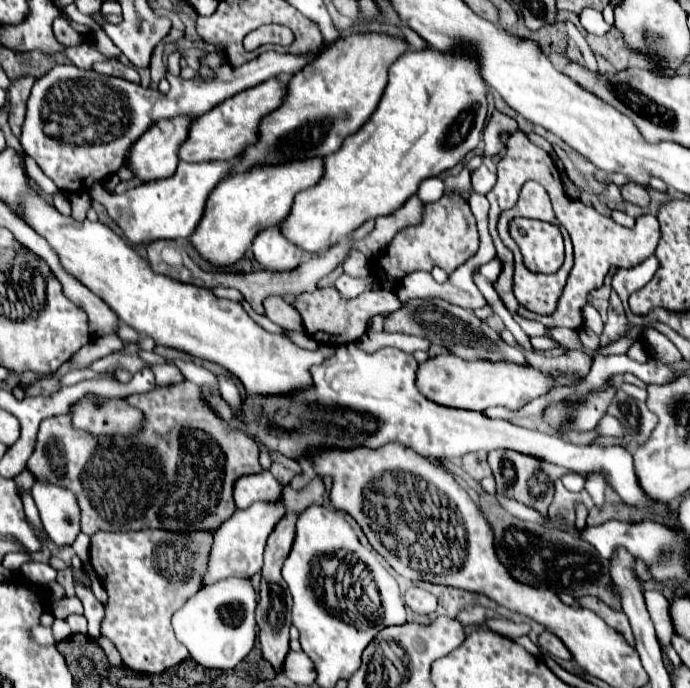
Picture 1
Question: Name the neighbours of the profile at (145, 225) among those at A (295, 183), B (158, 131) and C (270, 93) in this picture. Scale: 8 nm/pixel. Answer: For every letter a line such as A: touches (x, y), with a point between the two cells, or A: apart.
A: touches (205, 206)
B: touches (163, 177)
C: touches (206, 161)

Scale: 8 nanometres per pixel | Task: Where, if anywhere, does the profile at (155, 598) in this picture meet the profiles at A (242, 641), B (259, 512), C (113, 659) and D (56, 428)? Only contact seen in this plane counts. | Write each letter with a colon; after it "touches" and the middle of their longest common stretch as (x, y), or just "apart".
A: touches (172, 625)
B: touches (208, 558)
C: touches (114, 645)
D: touches (153, 528)

